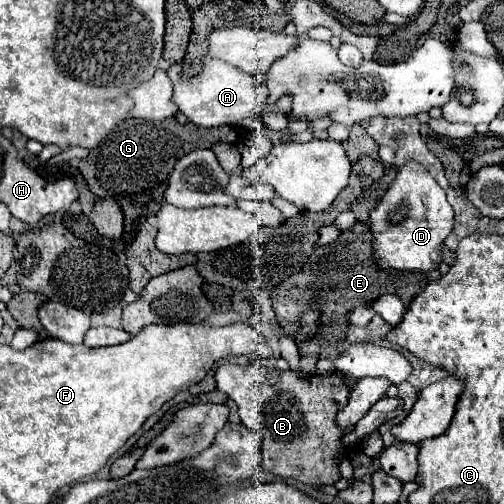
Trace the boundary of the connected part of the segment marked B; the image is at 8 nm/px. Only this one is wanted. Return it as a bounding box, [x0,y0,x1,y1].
[215,362,349,486]

